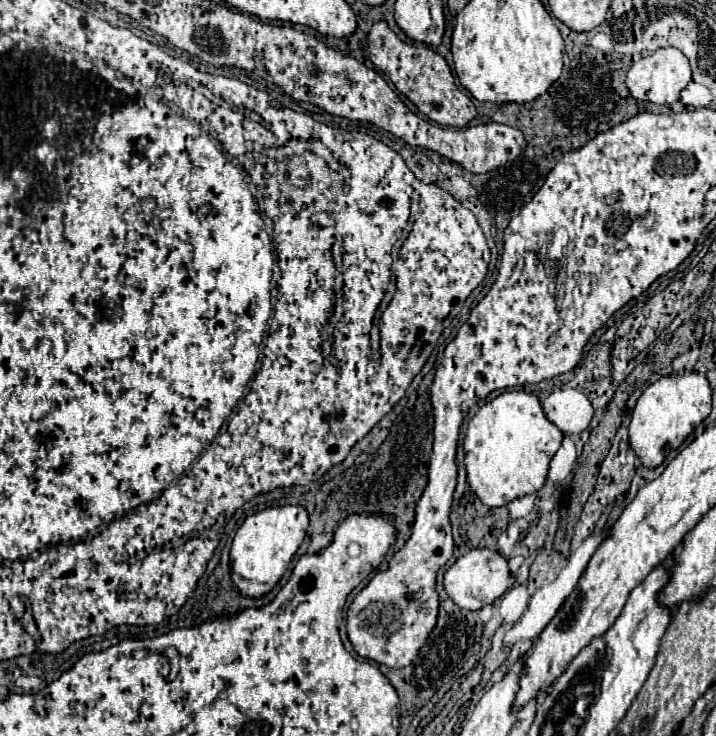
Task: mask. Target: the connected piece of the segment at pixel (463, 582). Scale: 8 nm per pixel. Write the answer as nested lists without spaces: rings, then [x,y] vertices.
[[[488,548],[482,550],[470,550],[468,554],[460,556],[450,570],[444,574],[444,590],[452,598],[452,602],[464,610],[480,610],[486,604],[492,604],[496,598],[500,598],[510,586],[514,584],[514,578],[508,570],[508,562],[498,552],[492,552]]]

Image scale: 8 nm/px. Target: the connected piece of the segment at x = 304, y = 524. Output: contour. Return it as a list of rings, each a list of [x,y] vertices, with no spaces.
[[[280,506],[266,508],[258,514],[252,514],[238,528],[230,558],[232,558],[232,584],[246,598],[262,598],[268,594],[278,580],[288,570],[296,550],[300,548],[308,528],[308,514],[302,506]]]

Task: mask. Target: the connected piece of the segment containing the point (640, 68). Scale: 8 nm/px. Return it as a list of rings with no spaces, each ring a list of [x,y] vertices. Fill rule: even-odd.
[[[658,48],[654,54],[638,60],[630,68],[630,72],[626,76],[626,86],[636,100],[670,106],[672,102],[676,102],[680,98],[680,92],[686,88],[686,84],[690,80],[692,80],[692,72],[690,72],[690,64],[688,64],[686,56],[678,48]]]

